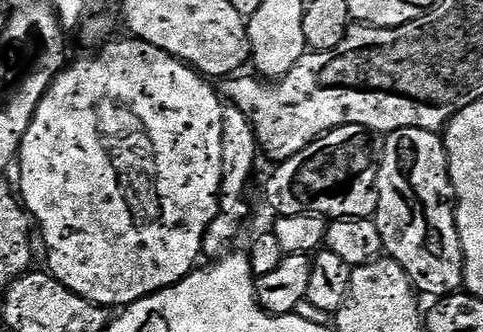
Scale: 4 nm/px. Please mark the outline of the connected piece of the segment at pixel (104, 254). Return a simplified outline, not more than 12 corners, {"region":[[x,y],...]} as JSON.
{"region":[[138,39],[19,145],[51,276],[126,307],[219,214],[224,102]]}

